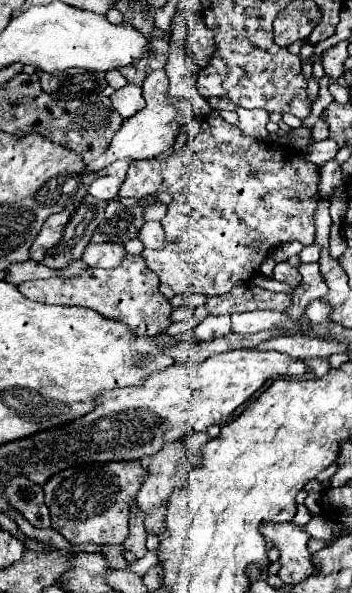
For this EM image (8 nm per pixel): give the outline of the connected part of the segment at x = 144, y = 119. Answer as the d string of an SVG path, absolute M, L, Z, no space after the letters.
M157 70L145 78L143 98L147 100L147 106L141 112L137 112L135 116L123 120L123 126L113 136L107 152L103 156L99 156L97 160L93 160L91 164L87 164L87 172L99 172L121 158L135 158L135 160L155 158L173 146L177 132L181 130L181 126L185 126L193 118L193 112L191 112L191 104L187 100L171 98L167 86L169 86L169 78L167 78L165 70Z

